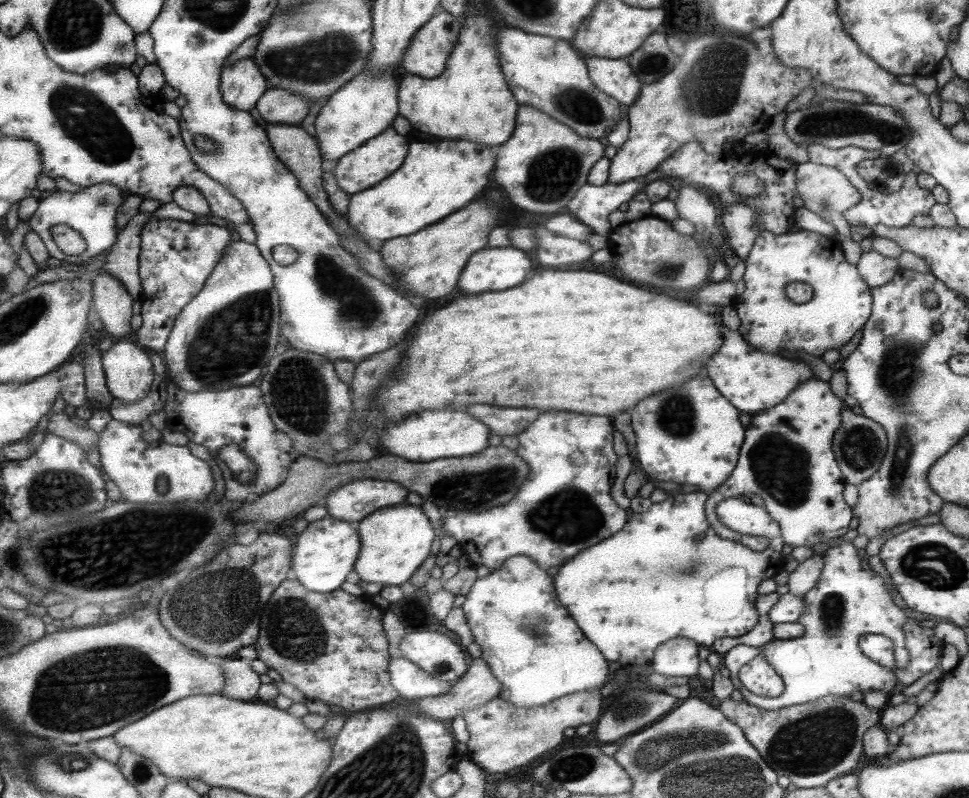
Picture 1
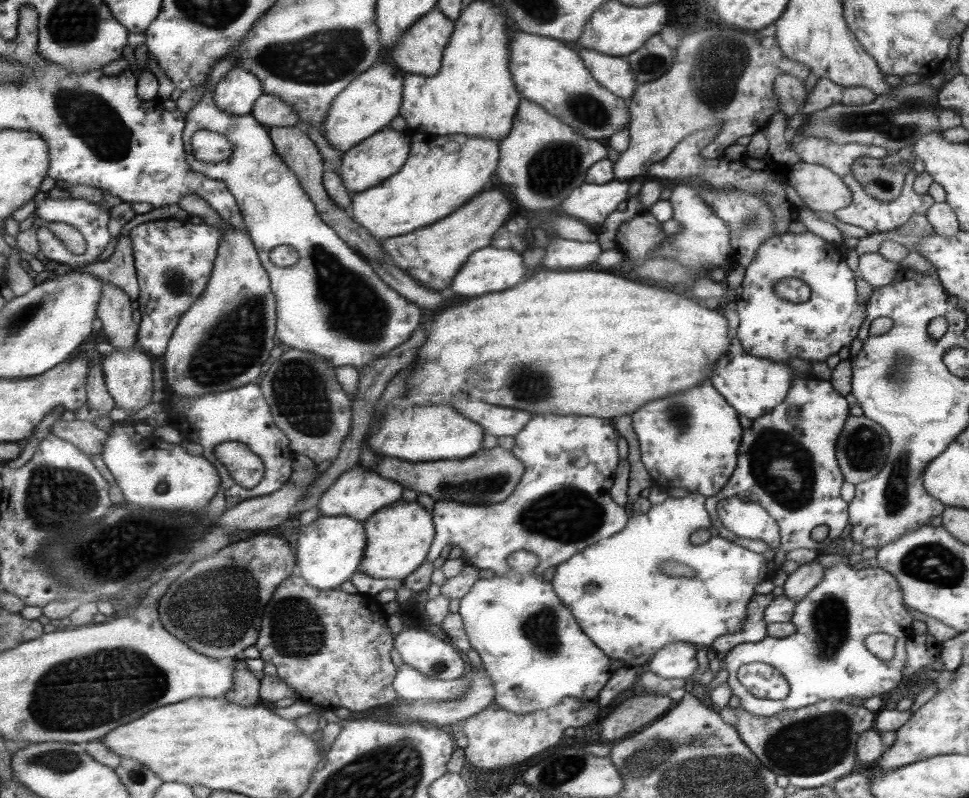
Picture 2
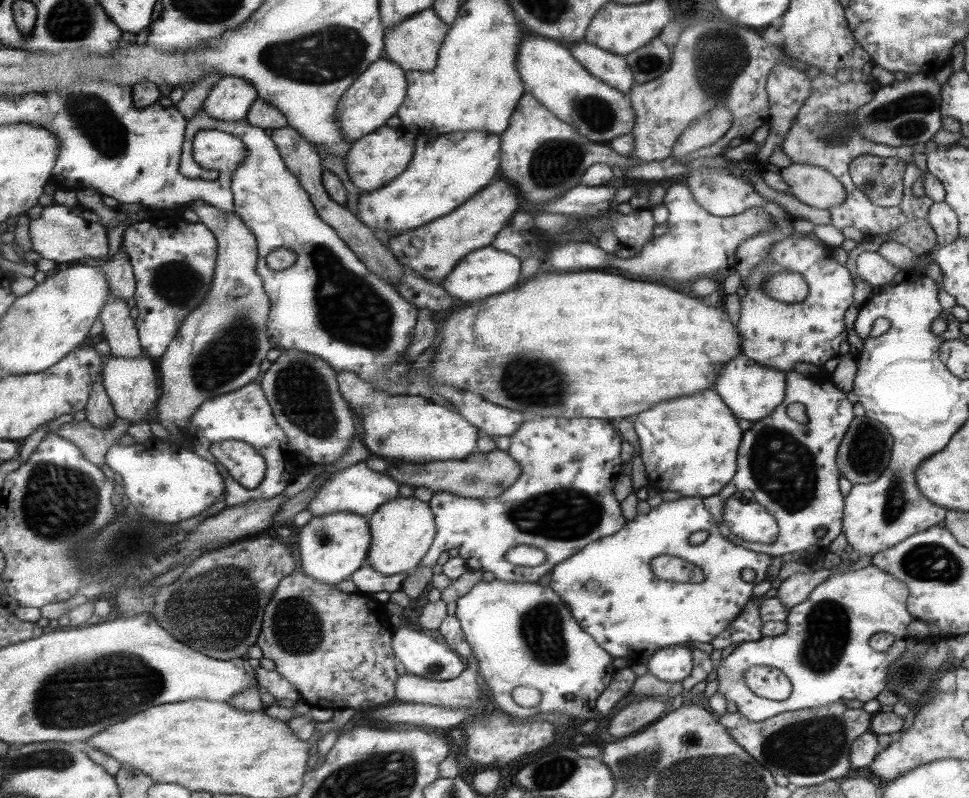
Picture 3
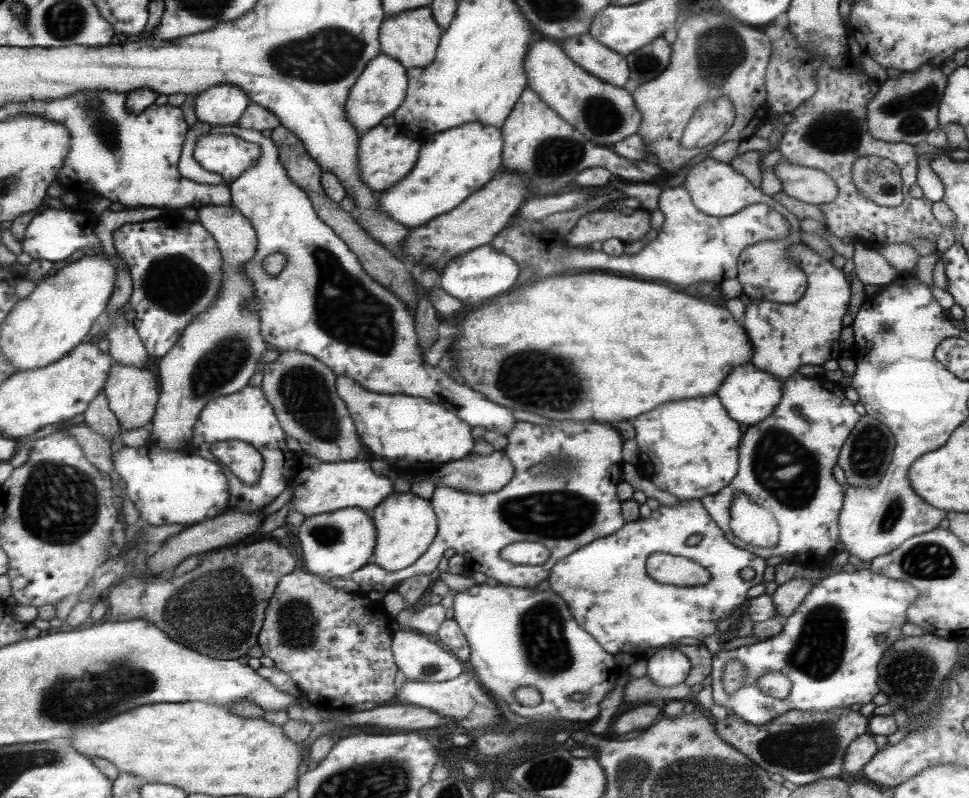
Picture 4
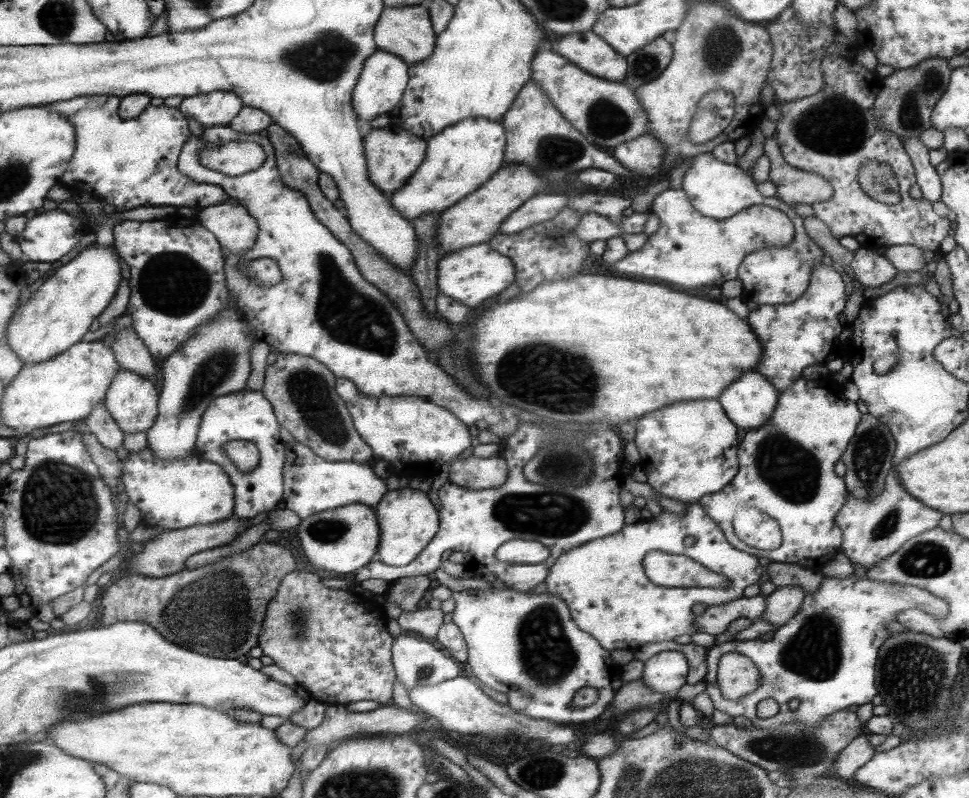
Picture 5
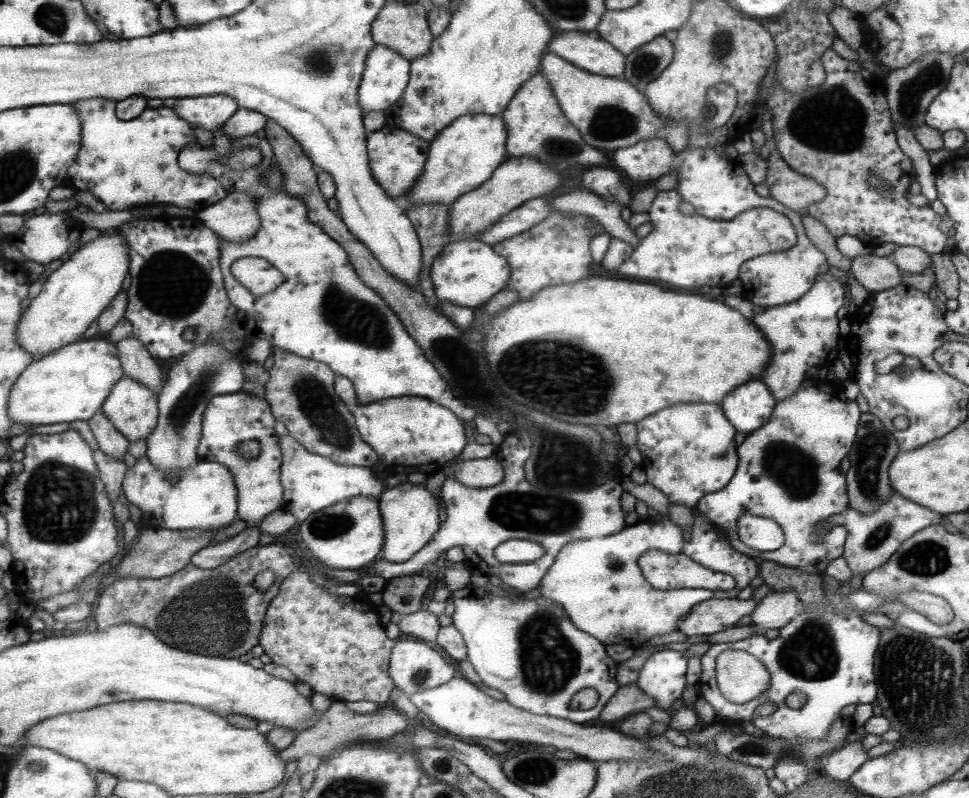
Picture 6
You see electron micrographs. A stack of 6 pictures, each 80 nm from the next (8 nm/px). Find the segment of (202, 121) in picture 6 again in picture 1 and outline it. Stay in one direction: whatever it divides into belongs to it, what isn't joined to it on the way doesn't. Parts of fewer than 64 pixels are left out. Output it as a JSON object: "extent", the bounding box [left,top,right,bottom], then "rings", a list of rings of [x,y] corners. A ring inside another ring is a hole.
{"extent":[221,56,269,112],"rings":[[[253,56],[241,58],[222,70],[221,91],[231,108],[249,112],[269,89],[267,77]]]}

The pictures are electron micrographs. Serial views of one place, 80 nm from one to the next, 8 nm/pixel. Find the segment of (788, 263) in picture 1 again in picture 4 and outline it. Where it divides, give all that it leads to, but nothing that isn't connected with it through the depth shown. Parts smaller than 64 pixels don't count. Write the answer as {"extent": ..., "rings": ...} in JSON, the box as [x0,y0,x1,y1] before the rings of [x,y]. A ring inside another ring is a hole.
{"extent":[743,242,849,383],"rings":[[[798,242],[788,248],[788,255],[796,265],[806,273],[806,293],[796,303],[782,305],[771,300],[751,300],[745,308],[745,320],[743,328],[747,328],[747,336],[753,346],[751,363],[757,368],[763,368],[763,372],[771,372],[771,376],[777,377],[781,383],[785,383],[791,375],[797,372],[803,364],[823,365],[827,360],[838,359],[842,354],[839,348],[839,332],[841,332],[841,316],[847,310],[849,304],[849,286],[845,282],[845,274],[837,268],[833,268],[829,262],[821,260],[815,252],[804,243]]]}

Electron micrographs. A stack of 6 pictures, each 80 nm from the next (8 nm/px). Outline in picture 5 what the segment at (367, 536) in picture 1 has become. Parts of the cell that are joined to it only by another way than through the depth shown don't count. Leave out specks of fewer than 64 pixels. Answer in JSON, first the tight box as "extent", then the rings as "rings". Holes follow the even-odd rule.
{"extent":[373,488,438,567],"rings":[[[399,488],[387,491],[373,508],[380,528],[377,560],[383,564],[392,567],[408,565],[438,532],[437,510],[419,489]]]}

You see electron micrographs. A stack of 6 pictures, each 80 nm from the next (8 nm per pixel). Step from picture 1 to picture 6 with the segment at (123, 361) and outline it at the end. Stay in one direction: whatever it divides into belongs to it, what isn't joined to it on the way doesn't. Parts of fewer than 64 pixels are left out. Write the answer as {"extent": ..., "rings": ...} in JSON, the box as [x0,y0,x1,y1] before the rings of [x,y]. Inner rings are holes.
{"extent":[102,375,160,442],"rings":[[[128,375],[115,385],[102,411],[131,442],[148,439],[160,418],[157,393]]]}

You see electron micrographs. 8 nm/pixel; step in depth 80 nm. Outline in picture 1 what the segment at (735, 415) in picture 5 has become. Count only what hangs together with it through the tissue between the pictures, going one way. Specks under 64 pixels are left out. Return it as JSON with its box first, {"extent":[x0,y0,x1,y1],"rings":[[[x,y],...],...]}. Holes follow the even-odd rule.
{"extent":[705,331,815,414],"rings":[[[738,331],[727,332],[724,342],[727,344],[723,348],[718,348],[717,354],[707,361],[705,372],[715,382],[715,388],[719,388],[719,392],[723,392],[722,395],[745,414],[757,414],[779,404],[797,384],[815,378],[811,376],[811,370],[805,363],[789,362],[779,356],[757,352],[741,338]]]}

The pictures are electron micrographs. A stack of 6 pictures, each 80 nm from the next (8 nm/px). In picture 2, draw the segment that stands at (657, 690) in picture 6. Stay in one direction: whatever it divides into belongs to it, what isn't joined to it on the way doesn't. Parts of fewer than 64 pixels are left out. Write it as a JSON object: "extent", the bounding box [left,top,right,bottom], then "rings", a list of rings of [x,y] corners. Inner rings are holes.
{"extent":[649,643,695,679],"rings":[[[690,643],[667,644],[649,660],[649,670],[667,679],[685,679],[693,674],[695,668],[695,650]]]}

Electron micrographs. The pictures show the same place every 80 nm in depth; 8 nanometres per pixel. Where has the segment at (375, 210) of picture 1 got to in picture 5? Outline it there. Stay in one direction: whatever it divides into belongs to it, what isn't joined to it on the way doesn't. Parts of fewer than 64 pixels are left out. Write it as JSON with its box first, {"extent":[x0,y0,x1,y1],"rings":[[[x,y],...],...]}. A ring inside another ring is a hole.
{"extent":[388,117,506,222],"rings":[[[475,117],[459,120],[458,123],[439,131],[439,136],[427,140],[427,160],[395,194],[388,197],[389,204],[411,222],[416,216],[427,212],[443,213],[454,207],[464,196],[477,191],[487,183],[503,164],[503,146],[506,132],[499,122]]]}

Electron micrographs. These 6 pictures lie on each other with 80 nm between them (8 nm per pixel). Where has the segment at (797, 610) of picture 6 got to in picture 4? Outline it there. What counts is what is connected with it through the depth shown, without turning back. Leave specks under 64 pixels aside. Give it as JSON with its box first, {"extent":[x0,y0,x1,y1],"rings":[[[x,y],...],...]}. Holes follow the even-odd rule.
{"extent":[772,578,815,619],"rings":[[[795,578],[778,585],[772,594],[774,608],[777,609],[778,618],[787,619],[789,615],[803,602],[809,589],[815,584],[806,578]]]}

